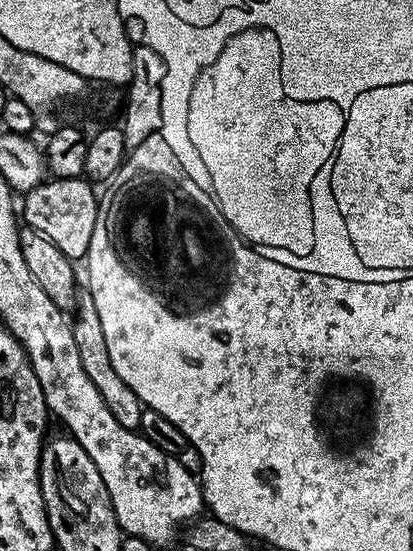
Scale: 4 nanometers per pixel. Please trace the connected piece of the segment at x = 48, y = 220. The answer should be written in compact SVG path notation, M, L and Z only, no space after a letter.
M78 176L61 180L48 178L22 196L23 223L50 238L50 242L54 242L54 246L58 246L58 250L62 250L62 254L66 254L66 258L73 262L83 261L87 257L90 237L98 231L100 202L98 192L91 187L95 188L87 179Z

